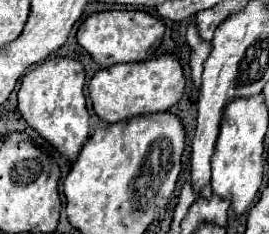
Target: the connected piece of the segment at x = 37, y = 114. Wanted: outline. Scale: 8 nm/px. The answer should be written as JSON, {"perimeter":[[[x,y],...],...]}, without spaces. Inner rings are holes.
{"perimeter":[[[50,57],[42,65],[34,65],[22,77],[18,89],[18,111],[52,147],[56,147],[70,161],[76,159],[84,141],[88,139],[88,109],[84,97],[86,71],[78,59]]]}

